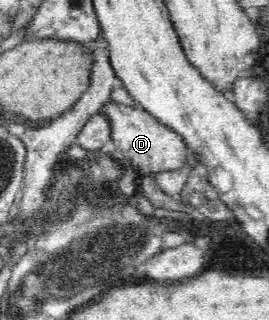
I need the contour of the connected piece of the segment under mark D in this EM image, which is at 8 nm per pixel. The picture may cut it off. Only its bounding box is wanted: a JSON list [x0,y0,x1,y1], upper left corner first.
[100,101,188,175]

